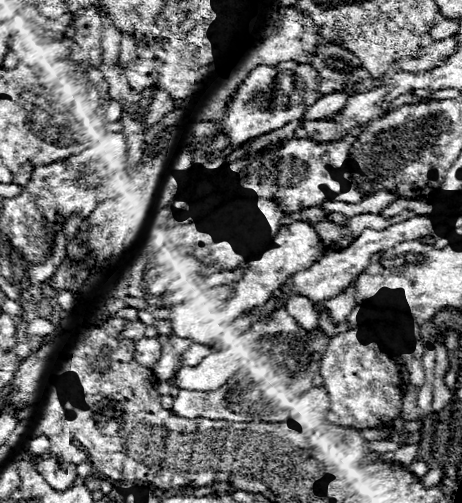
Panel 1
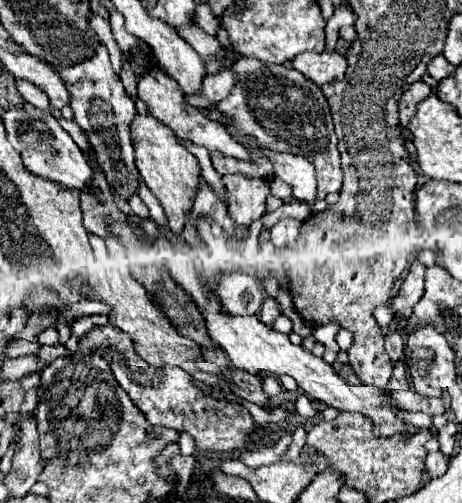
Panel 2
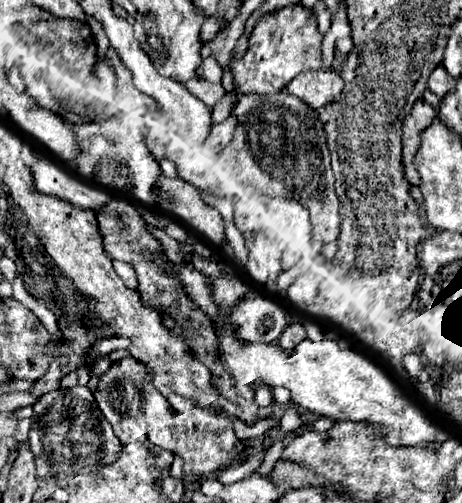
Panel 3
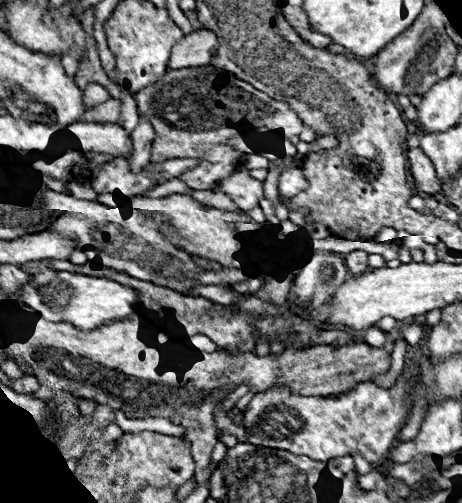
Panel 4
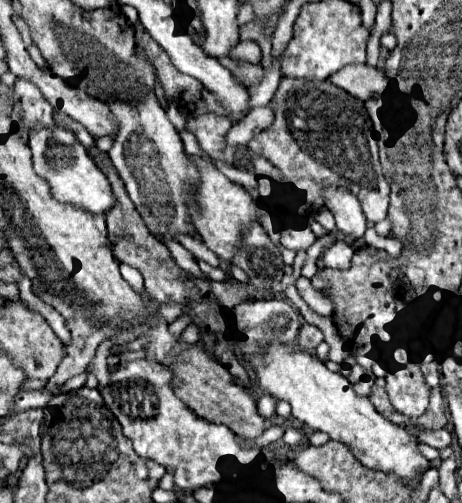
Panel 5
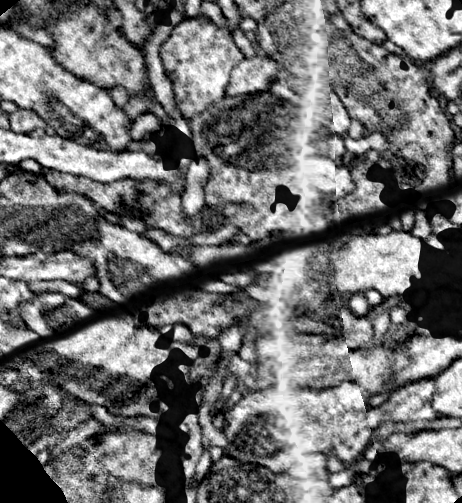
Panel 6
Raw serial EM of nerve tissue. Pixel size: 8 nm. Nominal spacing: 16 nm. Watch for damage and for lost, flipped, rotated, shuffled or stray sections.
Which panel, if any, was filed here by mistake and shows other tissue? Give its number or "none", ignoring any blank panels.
none

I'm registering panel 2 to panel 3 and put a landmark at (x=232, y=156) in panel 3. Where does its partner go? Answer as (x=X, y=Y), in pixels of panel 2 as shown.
(x=228, y=111)

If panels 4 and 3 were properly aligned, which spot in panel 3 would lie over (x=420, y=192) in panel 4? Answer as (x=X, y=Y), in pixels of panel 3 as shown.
(x=422, y=354)

